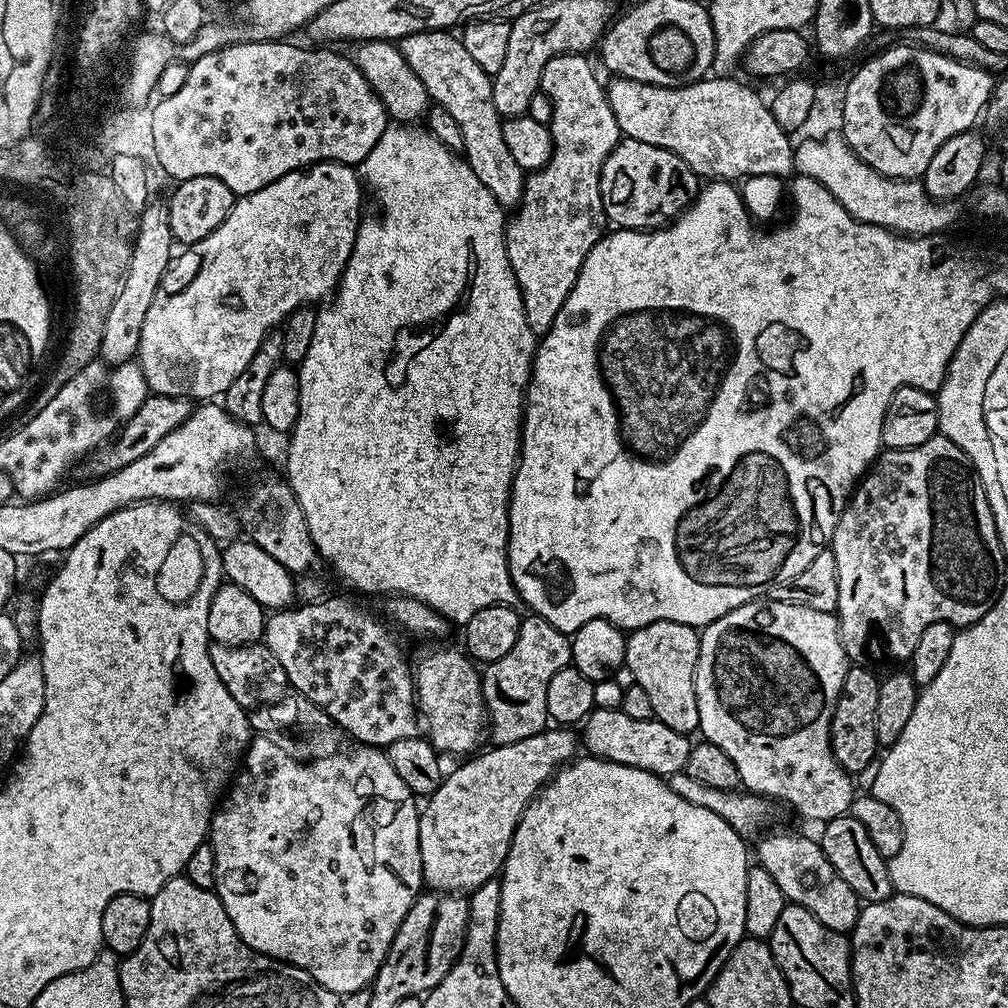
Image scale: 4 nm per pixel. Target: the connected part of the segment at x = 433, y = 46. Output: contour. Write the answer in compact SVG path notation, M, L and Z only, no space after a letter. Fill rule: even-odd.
M448 30L412 33L401 39L398 47L410 70L414 70L422 86L426 86L429 101L433 105L441 104L445 114L456 123L460 131L459 147L470 170L478 174L482 186L494 194L502 209L515 209L524 193L526 173L510 155L506 141L502 139L504 120L494 106L492 77L482 70L482 66L478 66L478 62L474 62L474 58L470 58L459 35L452 33L451 36Z

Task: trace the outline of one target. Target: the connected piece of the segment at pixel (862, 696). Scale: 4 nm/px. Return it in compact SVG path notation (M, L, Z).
M860 666L849 667L846 678L842 682L842 690L834 706L832 725L830 725L832 753L849 774L864 772L868 767L869 771L878 756L878 736L875 733L875 726L877 725L877 703L881 681L870 669L856 667Z

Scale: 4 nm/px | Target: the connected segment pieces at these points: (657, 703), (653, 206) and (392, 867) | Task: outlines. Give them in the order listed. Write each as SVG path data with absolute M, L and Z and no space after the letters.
M650 622L646 626L635 629L627 637L624 646L624 662L627 671L634 676L633 681L648 692L654 718L663 722L684 735L695 733L700 726L700 715L696 698L696 667L698 666L698 654L700 653L700 632L682 622Z
M627 138L614 146L600 175L604 214L616 228L663 228L695 204L701 187L701 177L678 154Z
M257 735L248 745L244 759L241 760L239 769L223 797L222 806L212 813L210 843L216 863L214 891L222 906L226 906L226 914L230 914L234 930L238 930L246 946L262 953L263 956L281 960L284 964L293 964L295 968L306 969L318 983L326 986L326 990L336 993L337 997L343 998L352 992L363 992L378 974L394 942L394 934L398 934L406 914L425 887L422 850L418 846L420 814L417 797L413 796L410 786L406 786L406 782L398 778L394 766L390 766L387 751L375 746L356 746L353 752L336 752L333 756L321 754L315 758L296 759L282 746L276 746L270 738Z

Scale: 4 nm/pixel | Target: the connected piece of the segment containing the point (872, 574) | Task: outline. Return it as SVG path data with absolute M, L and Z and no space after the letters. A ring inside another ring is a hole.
M937 434L932 436L922 446L914 446L906 450L890 448L881 451L874 463L865 471L862 479L857 483L853 493L844 506L844 512L836 520L836 527L830 532L830 551L834 554L834 560L838 562L838 606L835 615L840 621L840 637L842 646L846 650L849 661L856 662L864 652L864 647L871 640L881 640L888 647L892 656L904 662L911 661L914 654L914 645L918 643L918 637L922 630L930 626L930 622L946 622L957 629L966 628L968 625L978 622L988 611L992 609L994 601L1000 596L1000 591L1006 587L1004 580L1004 560L1006 553L1002 550L1000 535L994 522L994 514L990 502L984 493L984 487L976 469L972 467L970 458L954 442L950 442Z

